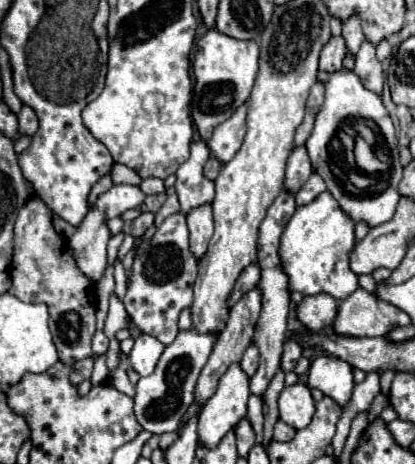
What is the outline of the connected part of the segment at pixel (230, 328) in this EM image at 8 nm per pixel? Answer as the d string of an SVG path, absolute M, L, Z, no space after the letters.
M259 286L249 290L247 294L243 294L243 298L229 310L225 328L219 332L215 350L211 352L211 358L209 358L207 366L203 368L203 374L199 376L199 382L197 382L197 388L195 388L195 398L203 398L203 404L215 392L215 386L217 386L219 378L223 376L223 370L227 370L227 366L231 362L239 362L241 356L243 356L243 350L251 344L251 330L255 330L255 322L259 318L259 312L261 312L261 290L259 290Z

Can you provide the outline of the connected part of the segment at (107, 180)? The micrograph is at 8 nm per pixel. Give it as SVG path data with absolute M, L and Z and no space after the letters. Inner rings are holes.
M103 176L93 188L91 188L91 194L89 194L89 206L93 208L95 206L95 200L97 200L97 196L101 196L103 192L107 192L109 188L113 186L113 182L111 182L111 176Z

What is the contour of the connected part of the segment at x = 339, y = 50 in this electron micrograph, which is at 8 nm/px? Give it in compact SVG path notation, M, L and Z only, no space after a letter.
M331 38L323 50L321 50L321 58L319 58L319 70L321 72L337 72L341 70L341 64L343 64L343 58L345 58L345 46L343 46L343 38Z

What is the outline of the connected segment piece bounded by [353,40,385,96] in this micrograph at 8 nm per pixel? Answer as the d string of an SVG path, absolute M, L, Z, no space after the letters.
M367 40L363 42L359 54L355 56L355 70L353 70L363 86L367 90L373 90L375 94L381 96L383 92L383 68L381 62L375 58L375 46L371 46Z

